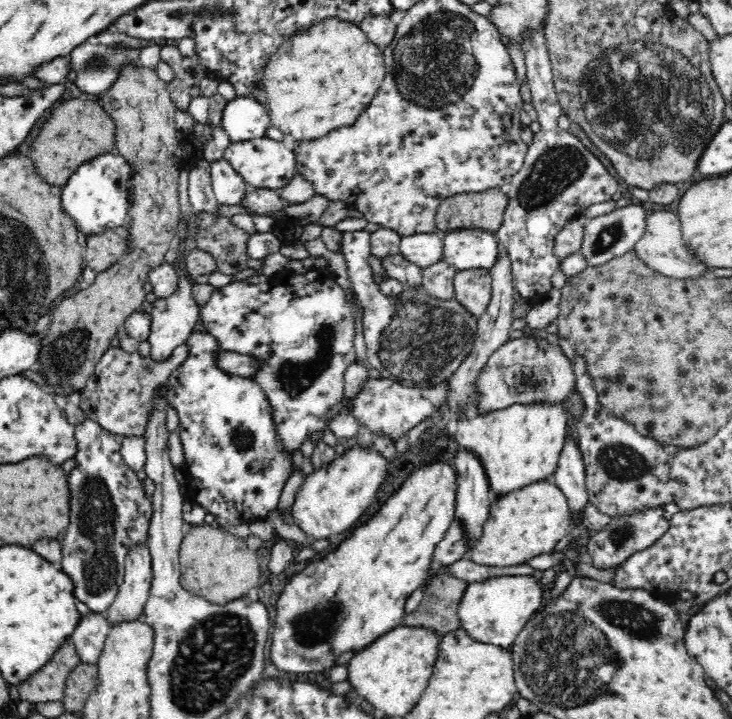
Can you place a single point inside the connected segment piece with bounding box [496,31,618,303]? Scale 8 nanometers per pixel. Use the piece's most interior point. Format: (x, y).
(560, 178)

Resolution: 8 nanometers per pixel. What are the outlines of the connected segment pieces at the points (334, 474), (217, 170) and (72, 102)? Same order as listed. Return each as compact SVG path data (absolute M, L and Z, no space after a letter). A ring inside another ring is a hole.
M357 442L352 448L347 447L302 482L292 504L293 521L310 540L350 532L359 524L360 516L374 502L380 486L389 476L388 465L389 461L374 445L365 448Z
M224 158L211 163L211 185L218 203L224 206L242 206L250 185Z
M73 97L60 102L44 123L30 146L30 159L34 161L42 179L62 188L81 164L96 156L115 152L115 136L116 123L97 99Z

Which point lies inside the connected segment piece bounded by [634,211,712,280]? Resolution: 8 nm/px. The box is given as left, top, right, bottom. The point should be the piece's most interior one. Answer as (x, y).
(662, 248)

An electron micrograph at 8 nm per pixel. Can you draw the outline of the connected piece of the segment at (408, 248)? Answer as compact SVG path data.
M439 232L403 236L400 241L400 254L408 262L426 268L443 260L443 239Z

